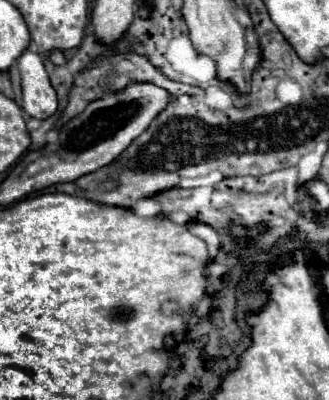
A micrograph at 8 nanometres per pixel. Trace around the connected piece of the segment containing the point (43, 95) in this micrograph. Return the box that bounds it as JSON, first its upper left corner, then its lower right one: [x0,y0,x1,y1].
[17,50,57,120]

